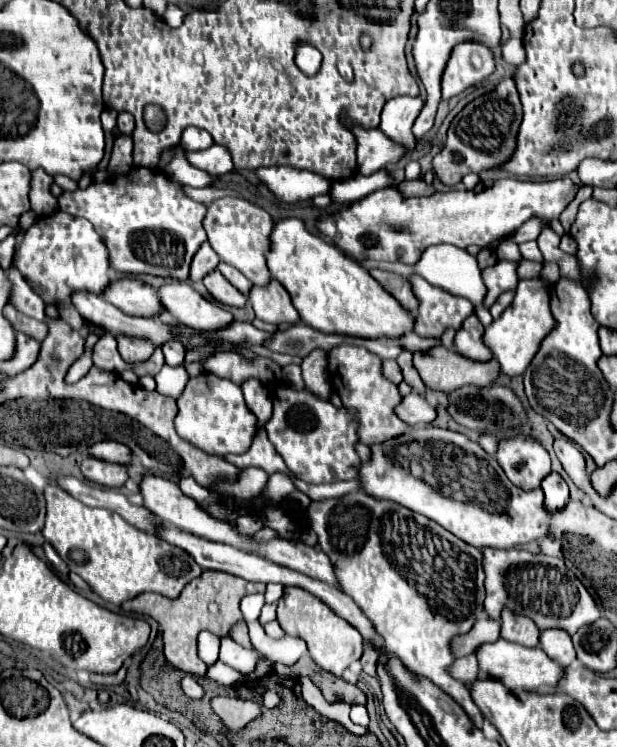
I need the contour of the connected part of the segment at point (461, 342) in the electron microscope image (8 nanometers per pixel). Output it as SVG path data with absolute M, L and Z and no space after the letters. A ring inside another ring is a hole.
M475 315L467 317L463 321L461 329L455 333L455 353L471 359L471 361L489 361L491 353L487 353L487 347L481 341L483 335L483 325Z

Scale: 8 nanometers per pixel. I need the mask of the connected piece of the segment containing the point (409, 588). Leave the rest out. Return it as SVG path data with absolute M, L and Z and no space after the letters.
M359 491L321 503L311 503L309 513L313 531L319 537L319 547L335 565L335 577L341 591L357 603L357 607L373 623L375 633L383 639L381 645L377 645L373 639L363 639L363 671L371 677L377 677L377 663L381 655L385 653L397 657L413 677L427 677L471 717L475 727L481 727L483 715L479 707L471 701L467 685L451 677L449 667L455 661L455 655L451 651L453 637L469 633L477 615L483 611L483 551L461 541L459 537L419 513L411 513L409 509L395 505L393 501L375 501L373 497L367 497Z

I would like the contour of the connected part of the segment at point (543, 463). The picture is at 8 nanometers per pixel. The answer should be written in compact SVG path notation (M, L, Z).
M513 437L499 443L497 461L513 485L533 491L551 473L549 453L531 437Z

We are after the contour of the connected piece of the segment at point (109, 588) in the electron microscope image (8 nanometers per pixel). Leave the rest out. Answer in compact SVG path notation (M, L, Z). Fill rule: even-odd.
M57 485L45 487L45 501L45 541L55 547L59 557L67 563L69 571L77 573L91 587L91 591L107 603L119 607L123 601L147 591L177 599L183 587L203 571L191 555L183 553L181 547L167 543L165 549L161 539L139 533L139 529L131 529L123 517L111 513L109 509L83 505Z

